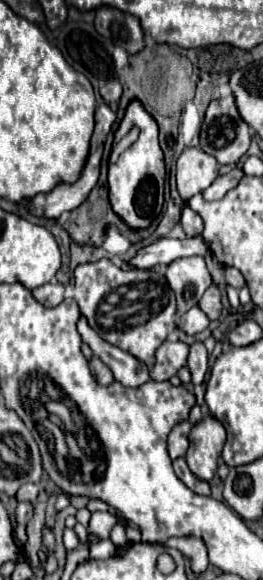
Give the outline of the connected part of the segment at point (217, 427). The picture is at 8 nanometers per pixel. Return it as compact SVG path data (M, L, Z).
M207 408L203 414L203 420L197 422L189 434L189 450L185 460L199 480L209 482L215 476L217 458L225 444L225 428L207 412Z

